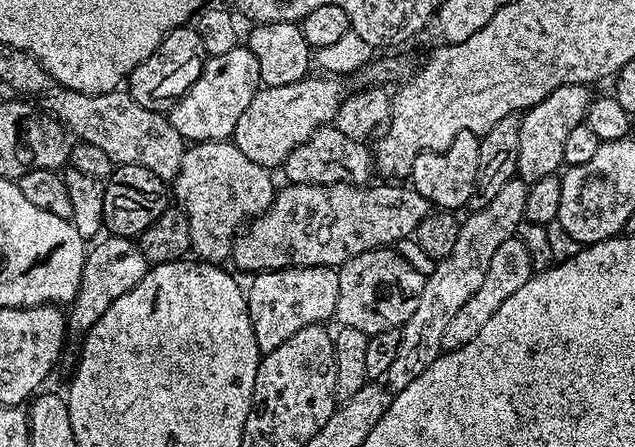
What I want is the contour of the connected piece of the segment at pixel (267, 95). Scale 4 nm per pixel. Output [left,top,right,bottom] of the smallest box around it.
[230,74,342,170]

